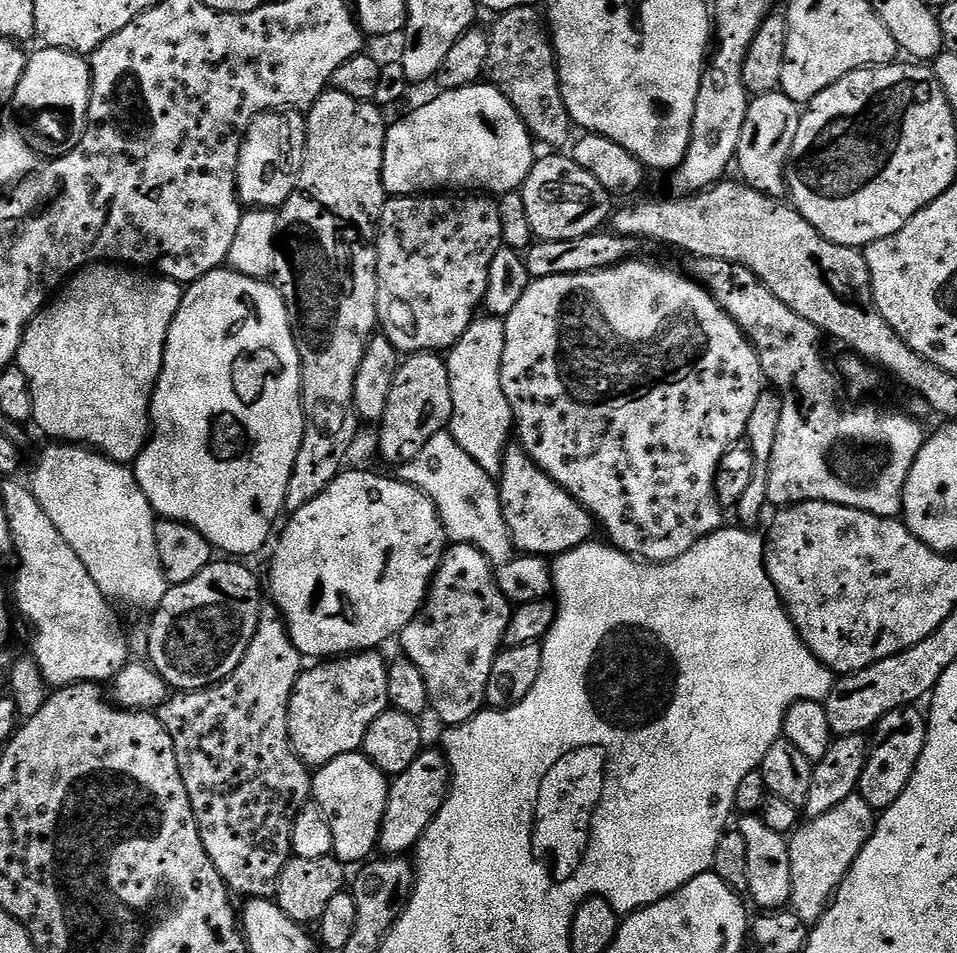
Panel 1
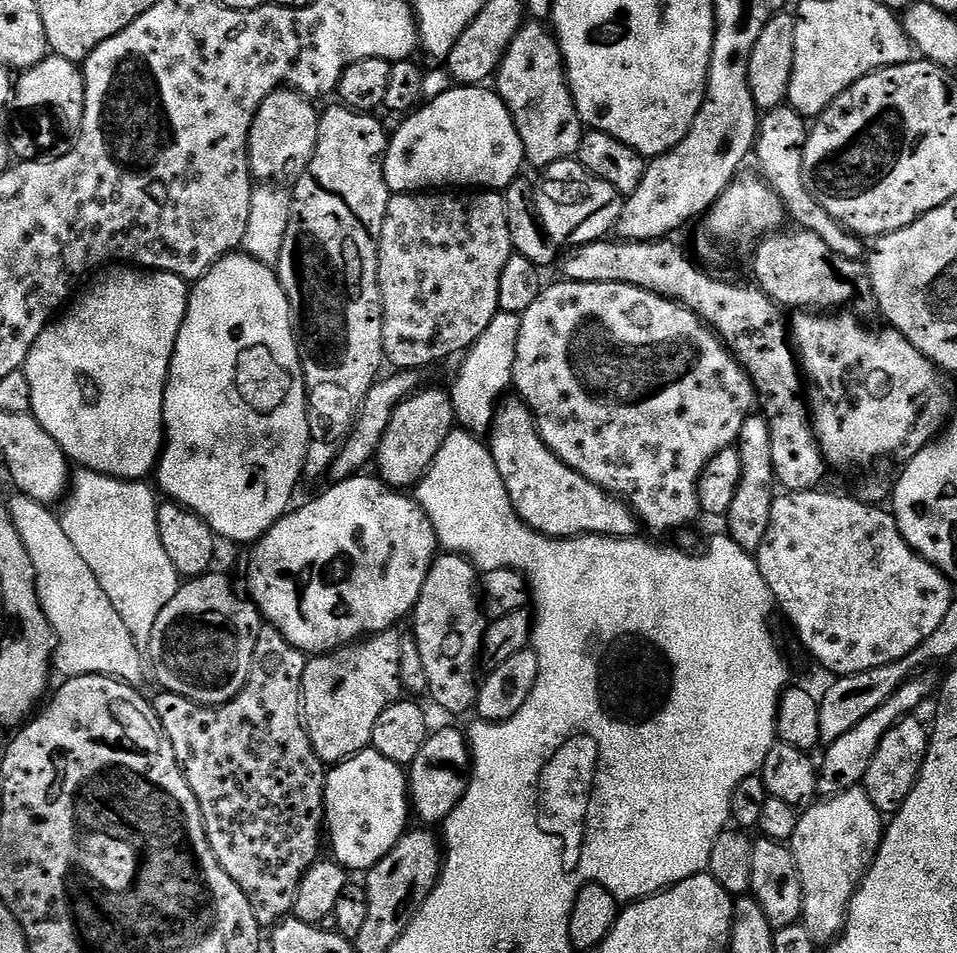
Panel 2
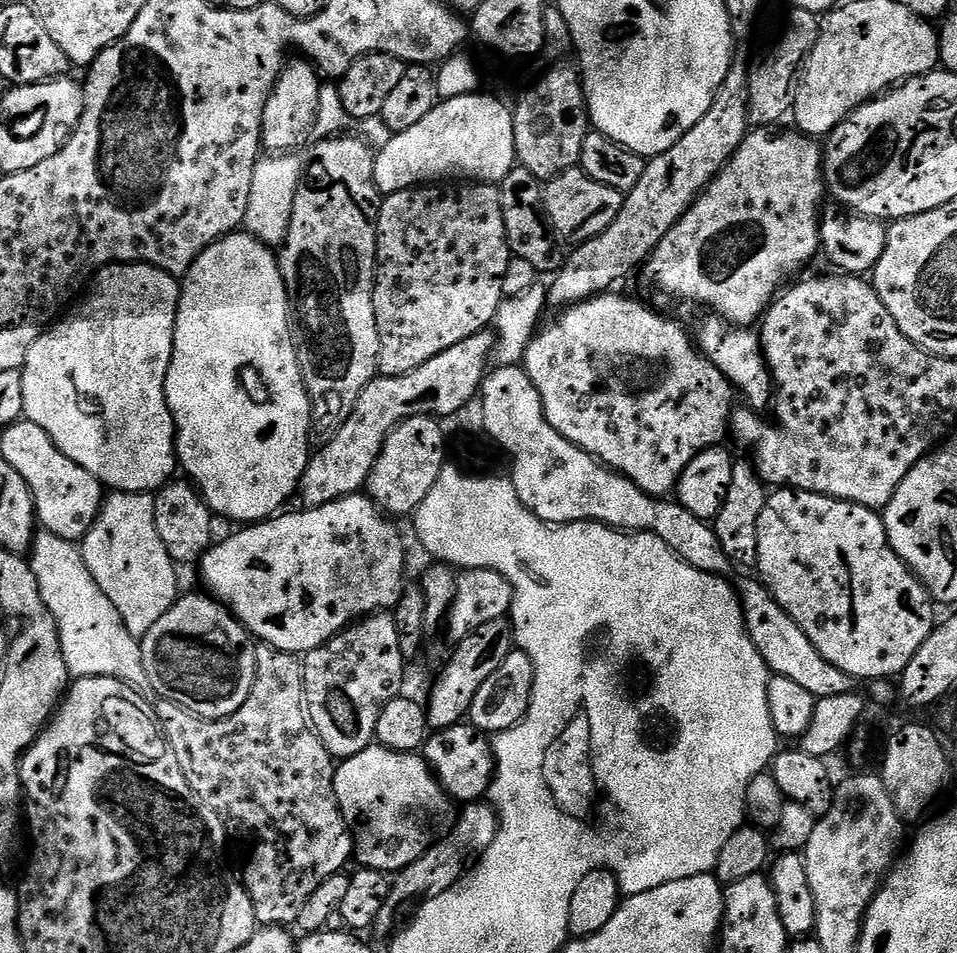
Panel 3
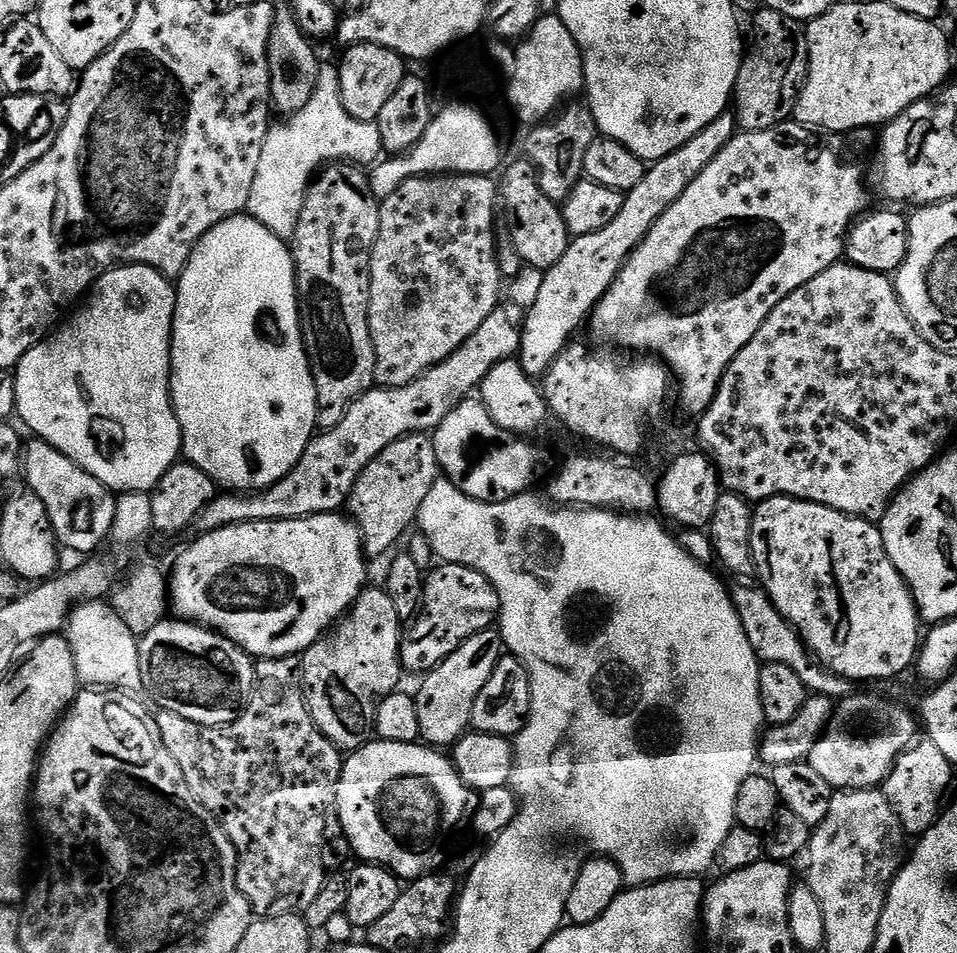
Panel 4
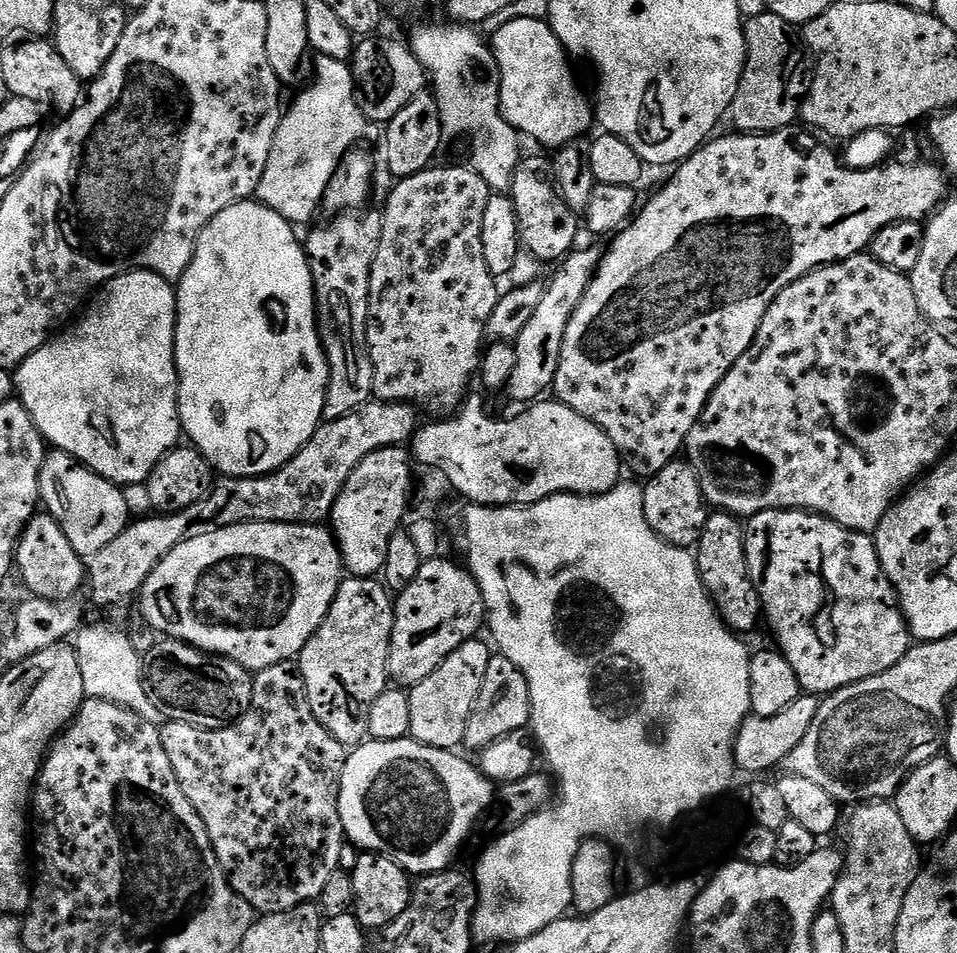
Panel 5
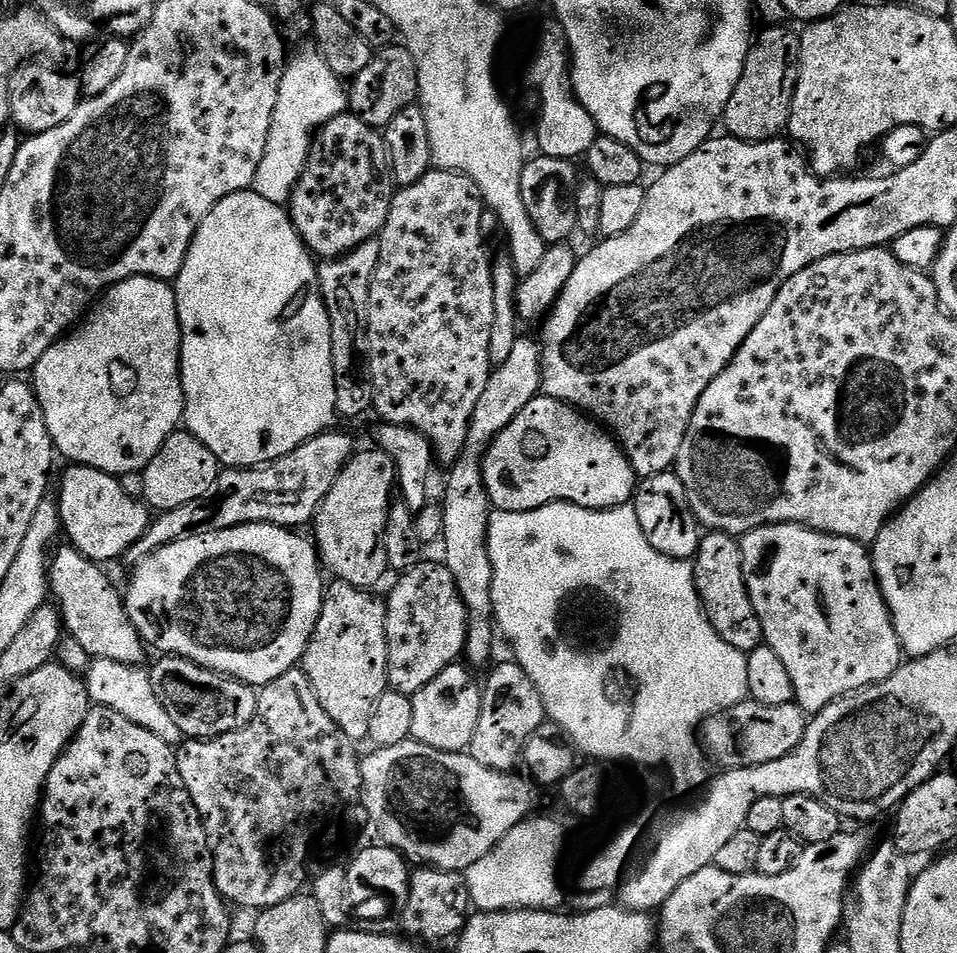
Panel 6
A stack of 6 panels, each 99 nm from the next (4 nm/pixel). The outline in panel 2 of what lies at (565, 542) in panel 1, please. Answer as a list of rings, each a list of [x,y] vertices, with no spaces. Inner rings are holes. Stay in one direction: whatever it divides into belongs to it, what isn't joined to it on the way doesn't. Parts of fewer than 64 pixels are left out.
[[[512,394],[500,401],[496,410],[496,421],[490,429],[490,447],[494,466],[498,466],[498,474],[502,474],[502,482],[506,482],[506,494],[510,494],[510,502],[514,510],[543,536],[552,536],[556,540],[568,540],[572,536],[615,536],[632,538],[641,531],[642,525],[636,519],[636,513],[618,496],[611,495],[590,482],[582,474],[578,474],[566,462],[562,462],[542,442],[540,431],[536,428],[536,420],[532,411],[519,396]]]

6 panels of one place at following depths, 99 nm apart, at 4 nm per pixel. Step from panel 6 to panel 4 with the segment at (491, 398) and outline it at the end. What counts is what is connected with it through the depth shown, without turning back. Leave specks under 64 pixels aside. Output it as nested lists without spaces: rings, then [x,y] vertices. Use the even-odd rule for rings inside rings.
[[[725,114],[710,122],[710,126],[694,134],[686,146],[678,146],[678,150],[655,161],[645,171],[642,182],[626,193],[622,210],[618,210],[610,226],[602,226],[602,230],[594,230],[594,234],[582,234],[569,239],[566,254],[562,254],[562,259],[554,262],[554,266],[547,268],[542,278],[542,291],[534,306],[530,306],[522,316],[518,359],[527,376],[545,376],[549,366],[573,343],[575,336],[572,335],[579,330],[580,323],[583,320],[585,323],[591,317],[596,304],[612,285],[613,278],[619,274],[628,255],[640,245],[654,222],[666,214],[668,207],[682,198],[686,186],[690,186],[701,170],[710,166],[718,150],[722,150],[722,146],[726,146],[726,142],[730,142],[737,131],[735,115]]]

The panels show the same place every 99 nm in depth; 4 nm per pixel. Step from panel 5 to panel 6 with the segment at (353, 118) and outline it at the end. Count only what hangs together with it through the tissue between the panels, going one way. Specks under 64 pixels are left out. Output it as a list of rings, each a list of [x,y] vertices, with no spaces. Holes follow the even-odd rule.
[[[304,44],[293,56],[291,53],[284,65],[284,77],[278,90],[278,106],[274,106],[274,122],[266,142],[266,154],[262,154],[262,166],[258,166],[254,191],[270,202],[287,205],[296,183],[304,173],[304,167],[308,165],[316,133],[335,116],[345,115],[349,108],[345,81],[334,74],[330,66],[326,66],[326,58],[322,58],[315,46]]]

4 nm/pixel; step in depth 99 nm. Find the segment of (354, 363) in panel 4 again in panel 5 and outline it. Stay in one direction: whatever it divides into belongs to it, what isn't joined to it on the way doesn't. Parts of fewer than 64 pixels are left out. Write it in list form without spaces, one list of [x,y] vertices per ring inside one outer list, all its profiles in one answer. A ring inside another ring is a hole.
[[[353,210],[333,215],[329,224],[324,224],[321,228],[313,227],[311,229],[313,232],[309,234],[308,240],[306,236],[303,241],[304,250],[308,253],[308,265],[312,271],[312,281],[316,291],[316,329],[328,363],[326,412],[332,418],[350,414],[373,399],[374,370],[368,353],[366,326],[368,325],[370,274],[374,266],[374,254],[378,254],[378,242],[382,238],[384,217],[379,211],[368,211]]]

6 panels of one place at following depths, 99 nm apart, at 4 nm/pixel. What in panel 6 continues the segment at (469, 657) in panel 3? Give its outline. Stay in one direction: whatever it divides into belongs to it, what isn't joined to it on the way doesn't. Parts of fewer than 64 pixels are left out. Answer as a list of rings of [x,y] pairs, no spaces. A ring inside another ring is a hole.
[[[457,662],[446,666],[442,674],[430,678],[422,690],[412,695],[411,739],[443,752],[467,753],[471,749],[474,730],[478,727],[478,714],[482,710],[482,684],[472,675],[473,669],[467,663]]]

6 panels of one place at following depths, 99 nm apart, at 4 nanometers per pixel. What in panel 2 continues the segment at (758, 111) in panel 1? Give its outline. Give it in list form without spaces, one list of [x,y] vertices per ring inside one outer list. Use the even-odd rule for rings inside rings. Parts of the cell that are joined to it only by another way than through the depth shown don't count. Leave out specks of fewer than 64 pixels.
[[[790,106],[776,108],[772,112],[763,113],[758,124],[754,160],[760,163],[759,175],[778,194],[784,203],[785,211],[793,225],[799,226],[805,232],[818,234],[834,254],[842,254],[842,258],[860,260],[866,252],[865,237],[856,236],[846,231],[842,225],[814,198],[808,190],[808,181],[804,179],[804,143],[808,141],[809,125],[805,117],[794,111]]]

